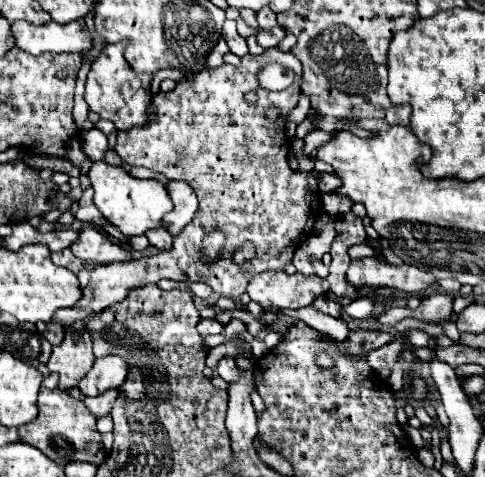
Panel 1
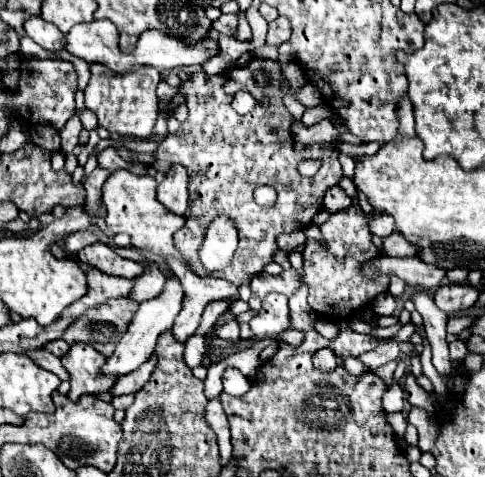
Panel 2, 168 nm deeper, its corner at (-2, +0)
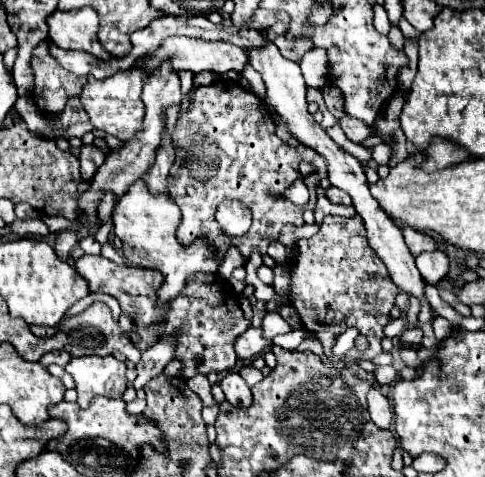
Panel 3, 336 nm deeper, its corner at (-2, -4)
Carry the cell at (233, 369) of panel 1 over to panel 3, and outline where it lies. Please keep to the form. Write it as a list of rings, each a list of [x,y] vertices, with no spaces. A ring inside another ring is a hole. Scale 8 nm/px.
[[[236,370],[228,372],[228,374],[220,380],[220,388],[222,388],[226,400],[228,400],[232,406],[238,406],[238,408],[250,406],[250,402],[252,402],[252,392],[250,392],[250,388],[246,386],[244,378],[242,378]]]

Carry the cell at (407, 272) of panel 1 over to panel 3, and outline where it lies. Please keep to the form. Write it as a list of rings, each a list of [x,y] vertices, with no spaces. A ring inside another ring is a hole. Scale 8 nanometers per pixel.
[[[440,250],[422,252],[416,256],[416,266],[428,284],[438,284],[448,274],[448,256]]]

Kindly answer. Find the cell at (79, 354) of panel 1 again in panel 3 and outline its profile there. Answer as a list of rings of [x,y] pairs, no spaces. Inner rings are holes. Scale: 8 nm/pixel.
[[[114,356],[72,358],[66,372],[76,382],[80,408],[86,408],[94,396],[120,398],[126,390],[126,364]]]

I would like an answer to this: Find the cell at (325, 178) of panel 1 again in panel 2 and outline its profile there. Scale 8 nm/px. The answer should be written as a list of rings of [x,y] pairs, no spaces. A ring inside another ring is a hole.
[[[339,185],[332,186],[330,190],[326,190],[326,196],[323,198],[323,207],[336,214],[338,210],[344,210],[352,204],[352,198],[340,188]]]

